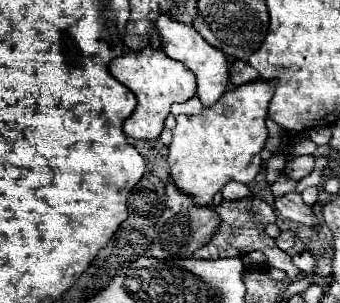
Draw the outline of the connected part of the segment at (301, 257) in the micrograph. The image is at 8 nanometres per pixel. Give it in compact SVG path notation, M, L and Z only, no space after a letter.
M303 250L303 252L297 252L295 256L293 256L293 264L305 274L305 278L309 278L309 280L313 280L313 274L315 274L315 268L317 268L317 262L315 262L315 258L307 252L307 250Z

